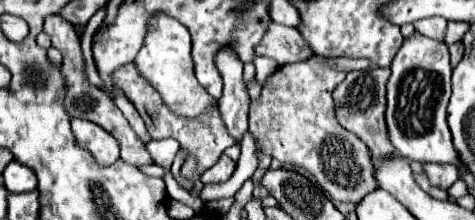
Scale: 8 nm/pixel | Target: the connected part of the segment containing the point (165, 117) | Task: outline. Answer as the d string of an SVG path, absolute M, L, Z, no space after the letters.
M134 63L122 65L114 71L114 83L126 93L126 97L134 103L134 107L138 109L140 117L144 119L146 123L146 129L150 133L152 139L166 139L166 137L172 137L180 143L180 149L188 155L188 157L194 157L198 161L196 165L196 177L200 177L204 173L204 169L212 167L220 155L224 153L226 147L234 145L236 141L226 133L226 127L222 123L222 117L220 117L220 111L218 109L210 109L206 111L204 115L196 117L196 119L186 119L186 117L178 117L174 115L160 99L160 95L150 89L150 85L142 79L142 75L138 73L138 69Z

